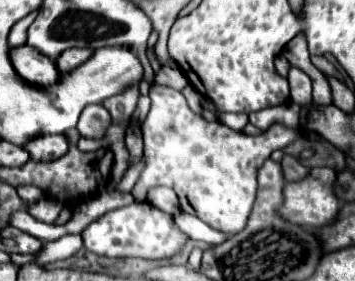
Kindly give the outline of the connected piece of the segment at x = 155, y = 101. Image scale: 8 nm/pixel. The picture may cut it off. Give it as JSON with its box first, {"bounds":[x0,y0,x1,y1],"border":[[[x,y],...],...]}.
{"bounds":[134,86,301,232],"border":[[[153,86],[149,96],[151,110],[141,128],[147,164],[134,187],[164,185],[167,180],[167,186],[177,194],[193,194],[193,206],[211,206],[211,210],[219,210],[219,216],[229,216],[229,226],[235,226],[235,232],[243,230],[255,202],[259,166],[273,150],[285,148],[301,134],[281,124],[273,124],[259,136],[247,136],[221,122],[207,122],[197,116],[179,90]]]}

